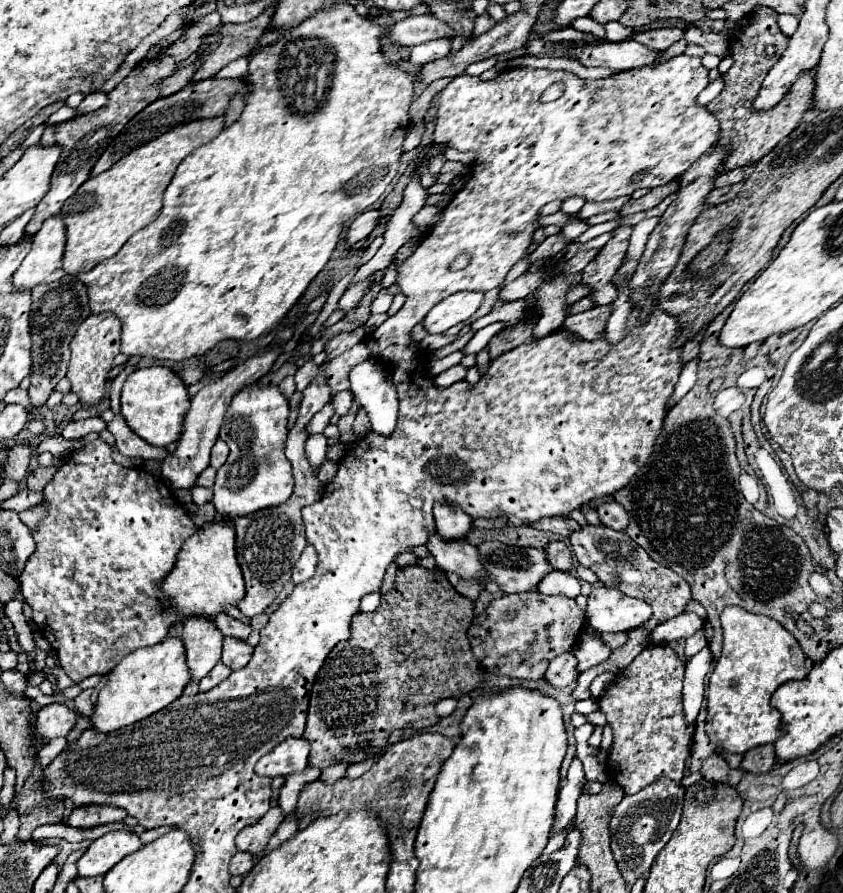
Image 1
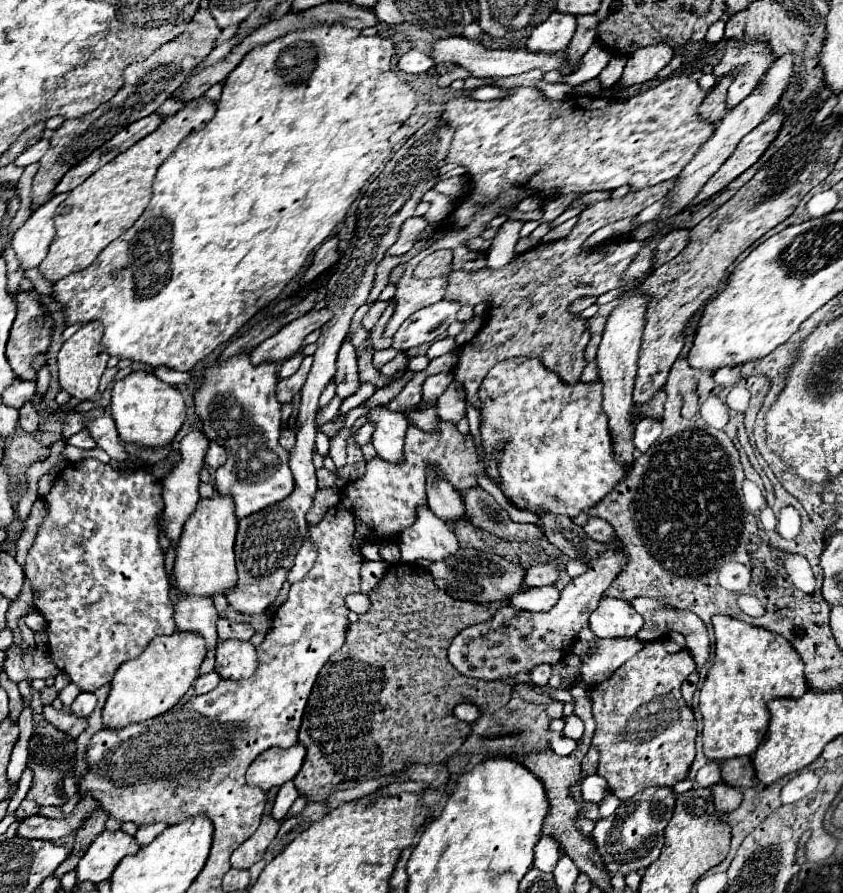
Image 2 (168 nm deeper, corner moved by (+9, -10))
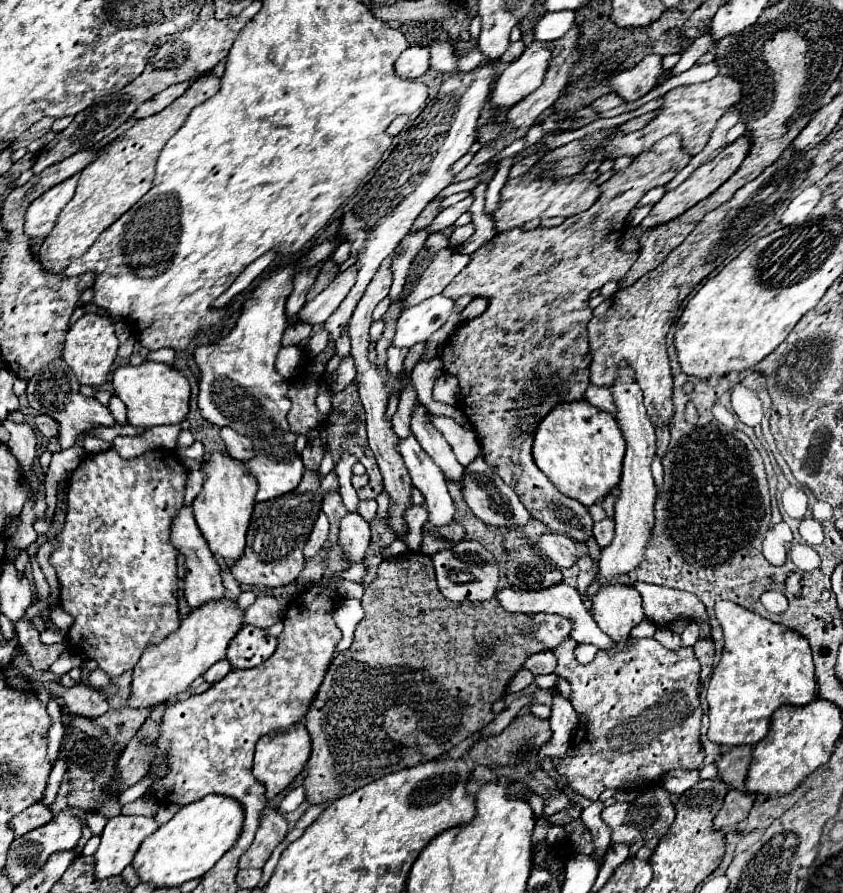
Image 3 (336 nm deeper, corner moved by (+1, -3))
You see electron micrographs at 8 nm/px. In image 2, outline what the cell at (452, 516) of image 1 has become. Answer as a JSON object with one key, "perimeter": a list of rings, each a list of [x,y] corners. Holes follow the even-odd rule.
{"perimeter":[[[431,471],[427,479],[427,507],[445,523],[455,523],[465,517],[461,497],[437,471]]]}

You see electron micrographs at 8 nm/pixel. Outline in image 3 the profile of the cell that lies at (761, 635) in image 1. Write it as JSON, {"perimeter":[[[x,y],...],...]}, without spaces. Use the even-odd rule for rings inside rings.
{"perimeter":[[[717,602],[715,604],[717,620],[723,628],[725,646],[721,660],[717,668],[713,670],[709,688],[707,688],[707,704],[709,704],[709,740],[715,744],[727,744],[727,746],[739,746],[749,744],[755,746],[767,736],[767,726],[773,716],[773,712],[783,706],[805,706],[815,698],[815,668],[811,658],[809,642],[797,634],[791,628],[785,628],[781,624],[775,624],[755,612],[749,612],[747,608],[741,608],[733,602]]]}

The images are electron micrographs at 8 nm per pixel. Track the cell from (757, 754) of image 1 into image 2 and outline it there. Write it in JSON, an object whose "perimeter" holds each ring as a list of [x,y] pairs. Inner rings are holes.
{"perimeter":[[[733,757],[721,765],[721,781],[731,787],[753,787],[755,783],[755,769],[751,757]]]}

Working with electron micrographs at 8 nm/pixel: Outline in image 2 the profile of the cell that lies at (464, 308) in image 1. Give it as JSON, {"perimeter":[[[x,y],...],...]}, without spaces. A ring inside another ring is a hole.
{"perimeter":[[[447,299],[419,309],[393,335],[393,347],[399,351],[407,351],[423,343],[433,343],[437,337],[447,333],[453,321],[457,321],[459,309],[461,305]]]}

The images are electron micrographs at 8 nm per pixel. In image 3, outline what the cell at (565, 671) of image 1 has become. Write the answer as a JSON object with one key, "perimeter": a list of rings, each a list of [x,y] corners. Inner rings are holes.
{"perimeter":[[[551,650],[533,654],[523,664],[523,668],[531,670],[533,674],[551,674],[555,670],[555,666],[557,666],[557,660],[555,660],[555,654]]]}

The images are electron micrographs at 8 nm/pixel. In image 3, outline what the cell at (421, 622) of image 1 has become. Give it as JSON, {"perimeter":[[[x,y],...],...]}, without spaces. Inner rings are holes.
{"perimeter":[[[409,550],[401,556],[381,560],[379,570],[377,570],[377,578],[365,588],[365,594],[361,598],[361,606],[365,610],[365,616],[357,624],[353,644],[347,652],[333,658],[333,662],[331,662],[331,666],[325,674],[325,680],[323,680],[319,692],[317,692],[317,698],[313,702],[313,708],[307,714],[305,726],[307,726],[311,740],[313,740],[313,752],[311,752],[311,758],[307,762],[307,778],[303,782],[303,788],[305,788],[305,800],[309,804],[325,804],[327,800],[337,800],[337,798],[351,794],[357,788],[373,782],[373,780],[379,780],[379,778],[391,774],[391,772],[397,772],[397,770],[407,768],[407,766],[415,766],[419,762],[435,760],[437,756],[447,754],[451,748],[455,748],[457,744],[461,744],[463,740],[473,736],[475,732],[481,732],[495,716],[493,710],[491,710],[493,702],[507,694],[507,686],[509,686],[511,678],[523,668],[523,662],[527,660],[527,656],[531,656],[533,652],[545,650],[545,646],[541,646],[541,642],[531,636],[533,634],[531,616],[511,614],[505,608],[501,608],[501,604],[495,598],[485,600],[485,602],[451,602],[445,596],[441,596],[441,592],[437,588],[437,580],[435,580],[433,562],[423,552],[411,552]],[[481,646],[487,646],[493,652],[489,652],[487,656],[481,656],[479,654]]]}

